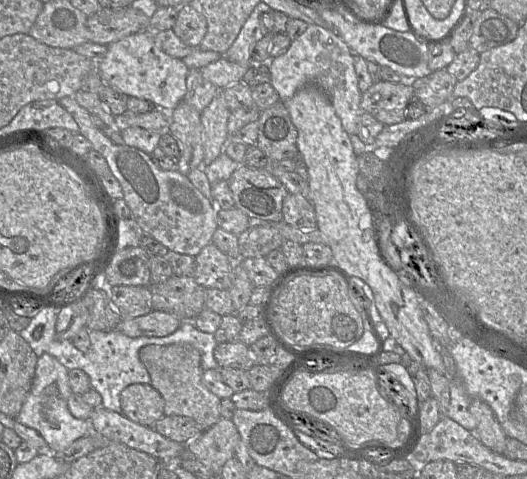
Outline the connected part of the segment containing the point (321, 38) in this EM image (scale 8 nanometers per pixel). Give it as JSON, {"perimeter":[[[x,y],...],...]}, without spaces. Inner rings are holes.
{"perimeter":[[[308,24],[307,29],[292,40],[288,50],[268,62],[270,83],[281,102],[290,99],[304,86],[316,86],[330,99],[347,134],[356,134],[358,117],[362,114],[362,92],[354,68],[354,53],[329,27]]]}

